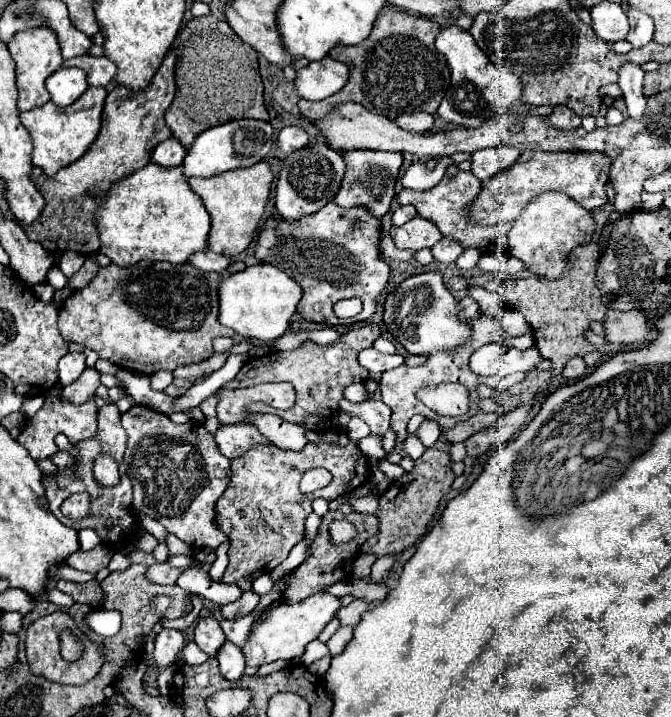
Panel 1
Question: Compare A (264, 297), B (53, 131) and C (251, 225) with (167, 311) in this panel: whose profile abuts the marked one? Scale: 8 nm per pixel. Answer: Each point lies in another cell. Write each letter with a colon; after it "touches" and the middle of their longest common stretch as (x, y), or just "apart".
A: touches (218, 310)
B: apart
C: apart

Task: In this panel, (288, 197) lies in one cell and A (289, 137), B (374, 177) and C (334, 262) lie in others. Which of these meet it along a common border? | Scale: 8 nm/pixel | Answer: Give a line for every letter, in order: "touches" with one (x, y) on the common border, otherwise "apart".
A: touches (297, 149)
B: touches (342, 176)
C: touches (307, 215)

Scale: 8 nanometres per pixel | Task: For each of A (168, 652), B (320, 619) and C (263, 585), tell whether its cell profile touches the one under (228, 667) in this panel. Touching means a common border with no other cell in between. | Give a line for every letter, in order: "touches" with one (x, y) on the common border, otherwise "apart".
A: apart
B: touches (244, 656)
C: apart

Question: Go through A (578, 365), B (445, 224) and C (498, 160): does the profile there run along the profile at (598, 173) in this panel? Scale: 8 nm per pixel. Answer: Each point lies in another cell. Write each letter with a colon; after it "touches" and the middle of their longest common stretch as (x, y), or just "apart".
A: apart
B: touches (471, 218)
C: touches (503, 168)

